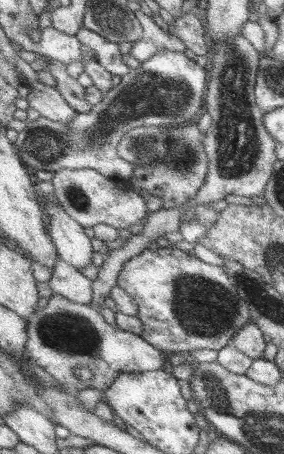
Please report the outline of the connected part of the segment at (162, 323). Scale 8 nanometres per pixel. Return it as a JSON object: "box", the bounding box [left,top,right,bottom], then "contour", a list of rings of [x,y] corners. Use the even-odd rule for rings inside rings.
{"box":[117,247,251,355],"contour":[[[176,247],[168,248],[166,250],[159,250],[152,252],[152,250],[146,249],[138,256],[134,256],[131,260],[128,260],[127,264],[124,264],[124,268],[120,270],[120,274],[117,279],[117,286],[122,288],[133,300],[136,302],[138,308],[138,319],[142,322],[143,332],[141,337],[146,340],[148,344],[154,346],[157,350],[165,355],[182,353],[186,355],[190,350],[217,350],[224,348],[229,344],[230,340],[236,336],[236,332],[246,326],[251,321],[250,310],[248,304],[238,296],[236,286],[232,284],[230,278],[226,272],[220,266],[212,266],[212,264],[206,264],[202,260],[198,260],[193,254],[183,252]]]}

